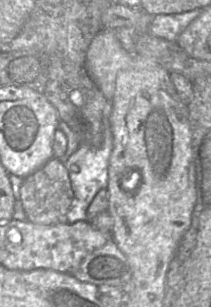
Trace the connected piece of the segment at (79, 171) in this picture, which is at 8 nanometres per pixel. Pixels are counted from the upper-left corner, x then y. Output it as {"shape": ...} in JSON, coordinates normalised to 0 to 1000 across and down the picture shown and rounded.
{"shape":[[[507,407],[498,459],[474,482],[374,472],[303,528],[346,619],[346,651],[308,723],[412,717],[412,681],[464,622],[512,603],[517,518],[536,489],[536,433]]]}

